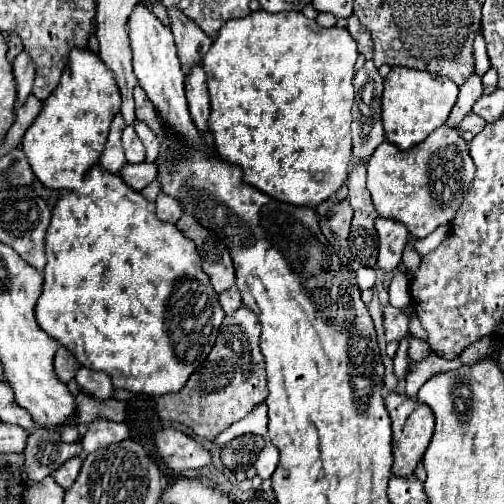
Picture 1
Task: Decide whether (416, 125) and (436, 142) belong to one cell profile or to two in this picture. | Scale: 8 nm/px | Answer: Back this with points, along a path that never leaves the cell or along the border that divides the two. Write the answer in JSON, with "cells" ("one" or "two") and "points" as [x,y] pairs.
{"cells":"two","points":[[386,140],[398,146],[400,150],[409,150],[421,144],[436,128],[446,123]]}

